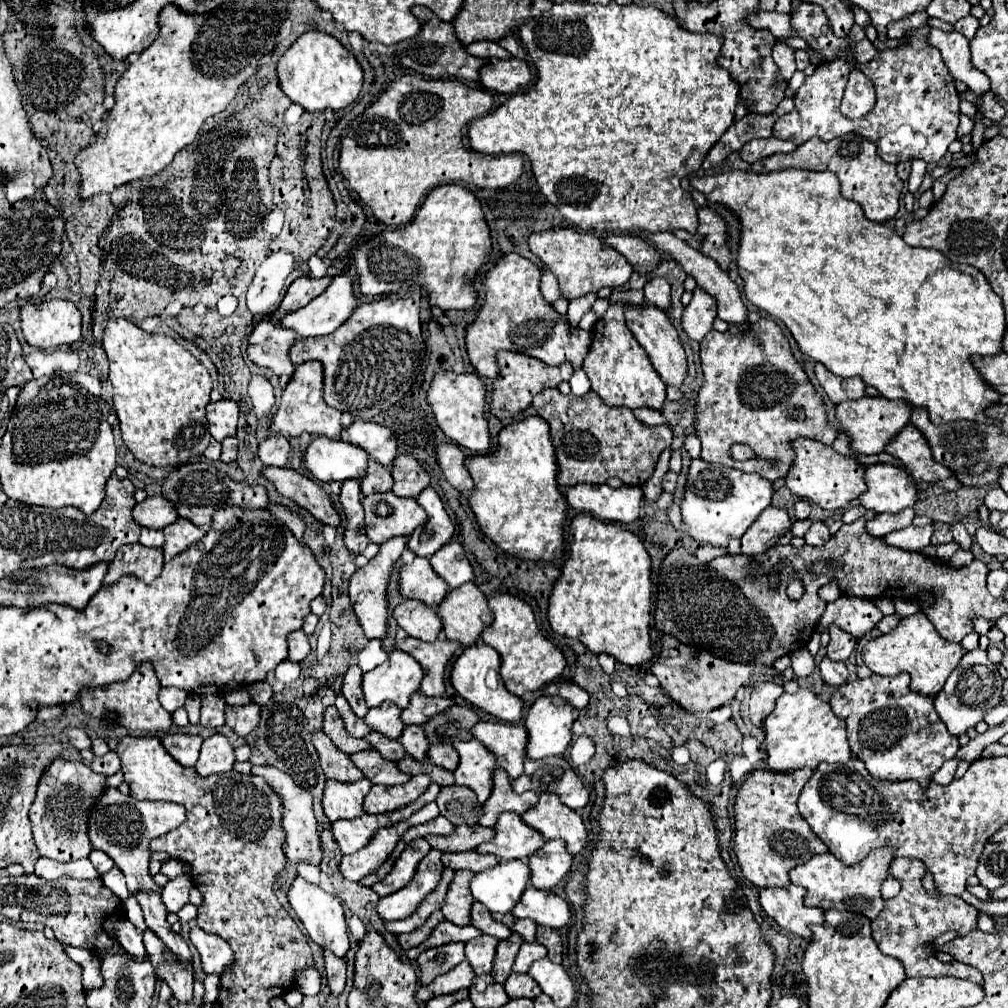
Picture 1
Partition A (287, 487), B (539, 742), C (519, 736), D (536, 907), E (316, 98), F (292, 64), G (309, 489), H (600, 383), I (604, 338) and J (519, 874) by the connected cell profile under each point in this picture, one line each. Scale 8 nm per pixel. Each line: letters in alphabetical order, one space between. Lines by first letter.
A G
B
C
D
E F
H I
J

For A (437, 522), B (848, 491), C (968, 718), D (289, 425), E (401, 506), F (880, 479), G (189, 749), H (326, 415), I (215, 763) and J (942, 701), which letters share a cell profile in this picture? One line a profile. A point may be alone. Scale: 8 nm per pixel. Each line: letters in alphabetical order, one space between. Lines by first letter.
A
B
C J
D H
E
F
G
I

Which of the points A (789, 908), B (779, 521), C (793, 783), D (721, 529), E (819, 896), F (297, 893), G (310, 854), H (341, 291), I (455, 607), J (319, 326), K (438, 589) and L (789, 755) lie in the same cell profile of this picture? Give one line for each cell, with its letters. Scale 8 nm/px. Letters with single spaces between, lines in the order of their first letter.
A
B
C
D
E
F
G
H J
I
K
L

